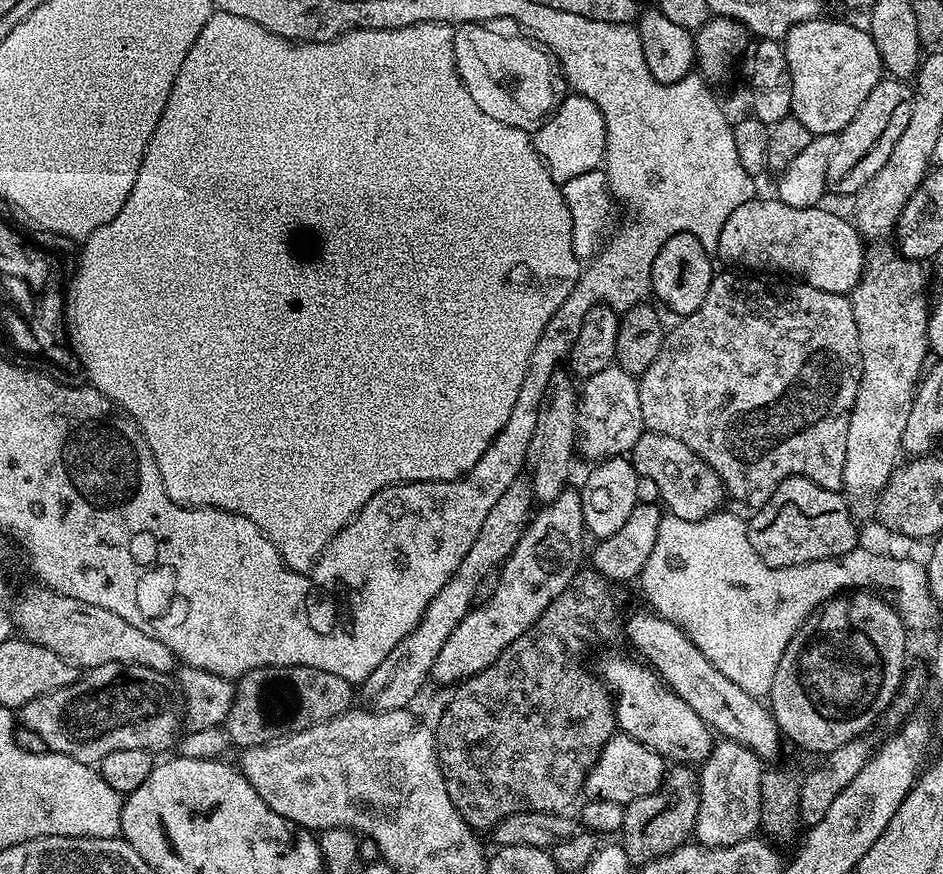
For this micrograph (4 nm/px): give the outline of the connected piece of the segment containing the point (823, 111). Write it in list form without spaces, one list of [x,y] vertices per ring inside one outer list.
[[[824,19],[807,20],[794,26],[782,43],[793,78],[791,115],[796,116],[798,122],[802,122],[802,126],[806,126],[813,136],[836,136],[856,117],[858,110],[862,110],[862,102],[866,102],[870,90],[874,90],[874,86],[878,86],[885,75],[884,60],[867,27],[855,28],[844,20]]]

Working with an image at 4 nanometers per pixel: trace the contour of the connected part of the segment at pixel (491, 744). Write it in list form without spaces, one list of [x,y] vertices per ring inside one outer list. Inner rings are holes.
[[[595,570],[577,572],[576,577],[570,582],[570,586],[566,586],[566,590],[562,590],[562,594],[558,594],[558,598],[554,598],[554,602],[550,602],[550,606],[546,606],[546,610],[542,610],[538,622],[534,622],[534,626],[530,626],[530,630],[526,630],[526,634],[522,634],[522,638],[510,642],[510,646],[506,646],[506,650],[502,650],[502,654],[498,654],[495,662],[486,666],[486,670],[482,670],[476,676],[467,677],[453,691],[457,692],[453,694],[452,701],[445,706],[444,713],[440,716],[440,725],[435,725],[434,728],[436,757],[444,775],[446,790],[450,794],[450,802],[454,802],[454,806],[462,814],[462,818],[473,830],[491,829],[498,821],[505,820],[510,814],[519,812],[564,812],[567,804],[576,795],[578,797],[581,795],[584,779],[594,766],[594,762],[600,757],[600,751],[604,749],[608,739],[617,735],[618,725],[613,693],[610,691],[609,685],[597,673],[596,677],[594,673],[588,672],[587,666],[584,665],[584,655],[588,652],[588,644],[608,644],[616,635],[621,635],[622,614],[620,616],[620,604],[616,601],[616,592],[612,588],[615,588],[613,581],[601,576]]]

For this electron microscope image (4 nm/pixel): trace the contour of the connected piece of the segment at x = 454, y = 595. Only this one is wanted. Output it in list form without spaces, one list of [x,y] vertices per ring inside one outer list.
[[[527,479],[510,482],[506,494],[502,494],[502,498],[498,498],[498,503],[491,508],[490,514],[486,514],[482,530],[478,530],[478,538],[474,538],[466,558],[462,558],[450,582],[446,582],[446,586],[442,586],[442,590],[434,594],[430,606],[426,608],[426,614],[420,619],[420,625],[410,634],[406,634],[406,638],[402,638],[402,642],[398,642],[398,646],[394,646],[394,650],[390,650],[390,654],[382,658],[382,663],[375,668],[374,674],[364,680],[358,696],[368,703],[365,705],[371,711],[389,712],[408,708],[423,684],[429,683],[434,658],[438,658],[438,650],[442,650],[446,638],[450,638],[452,631],[473,607],[472,599],[474,590],[478,590],[478,582],[482,582],[483,576],[490,574],[490,570],[500,568],[514,550],[514,546],[518,546],[522,534],[528,528],[528,521],[534,515],[532,504],[534,505],[532,486]]]

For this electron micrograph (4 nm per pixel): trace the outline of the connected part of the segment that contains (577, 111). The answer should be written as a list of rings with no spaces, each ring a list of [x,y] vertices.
[[[575,92],[565,96],[560,108],[533,135],[536,152],[544,160],[556,184],[564,185],[571,178],[595,171],[605,154],[605,119],[597,104]]]

